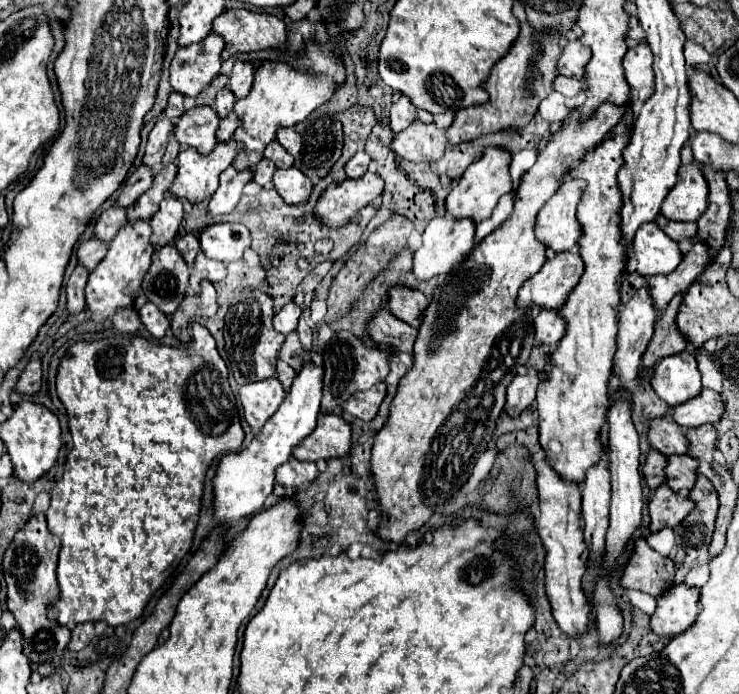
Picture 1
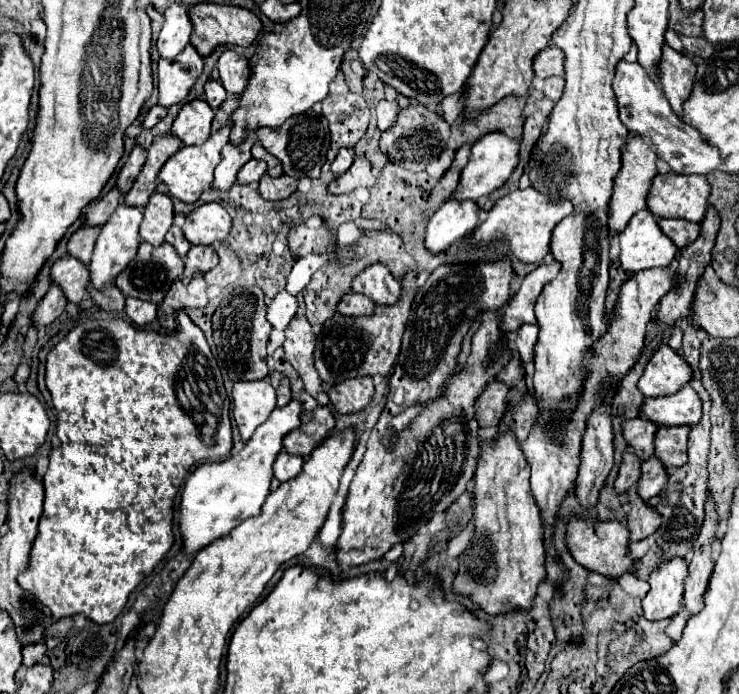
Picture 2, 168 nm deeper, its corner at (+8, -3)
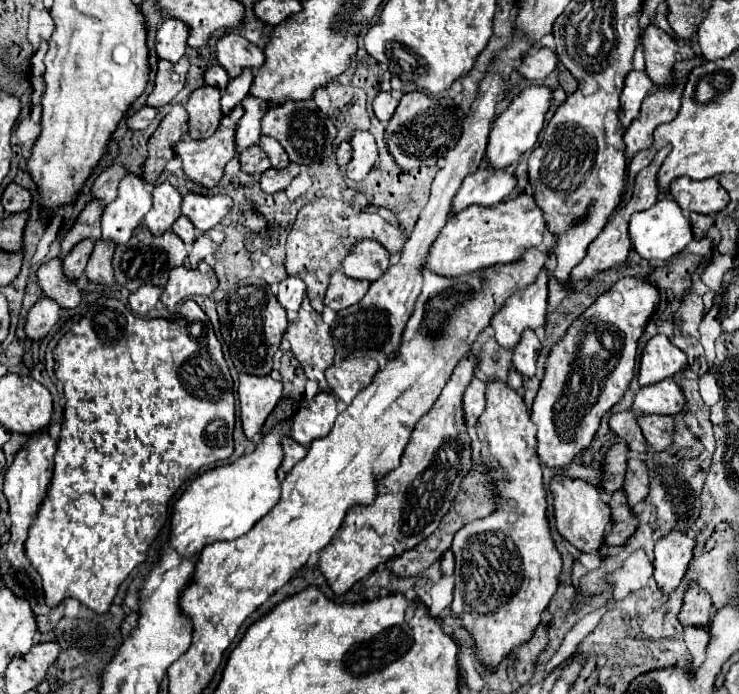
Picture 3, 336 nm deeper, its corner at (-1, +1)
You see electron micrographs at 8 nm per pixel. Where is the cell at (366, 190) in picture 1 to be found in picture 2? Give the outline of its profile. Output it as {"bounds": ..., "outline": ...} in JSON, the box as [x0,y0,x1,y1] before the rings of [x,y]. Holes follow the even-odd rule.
{"bounds":[329,156,375,194],"outline":[[[355,156],[353,166],[329,184],[329,192],[347,194],[359,186],[373,186],[373,184],[375,184],[375,178],[371,176],[371,162],[365,160],[363,156]]]}

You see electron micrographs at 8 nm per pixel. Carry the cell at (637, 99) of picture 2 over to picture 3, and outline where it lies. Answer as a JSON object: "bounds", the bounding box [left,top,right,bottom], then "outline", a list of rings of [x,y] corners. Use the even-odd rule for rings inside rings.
{"bounds":[620,70,654,128],"outline":[[[630,70],[626,80],[624,80],[624,88],[622,88],[622,96],[620,96],[620,122],[628,128],[628,124],[632,124],[632,120],[636,116],[640,116],[640,108],[644,98],[648,96],[648,92],[652,90],[654,82],[648,78],[648,74],[642,70]]]}

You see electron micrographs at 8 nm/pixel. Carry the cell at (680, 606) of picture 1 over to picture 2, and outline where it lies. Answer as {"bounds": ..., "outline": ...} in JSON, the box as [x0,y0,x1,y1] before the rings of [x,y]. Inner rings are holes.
{"bounds":[643,556,687,620],"outline":[[[673,556],[661,562],[649,574],[651,590],[643,598],[643,612],[647,620],[663,620],[675,616],[683,604],[683,580],[687,576],[687,560]]]}

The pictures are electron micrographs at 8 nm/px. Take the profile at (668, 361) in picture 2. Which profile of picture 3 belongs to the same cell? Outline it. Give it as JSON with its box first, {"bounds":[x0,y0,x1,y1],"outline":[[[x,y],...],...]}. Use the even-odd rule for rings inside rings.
{"bounds":[638,334,688,386],"outline":[[[658,334],[646,344],[642,352],[638,382],[640,386],[658,384],[660,380],[682,372],[684,368],[688,368],[684,352],[680,352],[680,348],[676,348],[664,334]]]}

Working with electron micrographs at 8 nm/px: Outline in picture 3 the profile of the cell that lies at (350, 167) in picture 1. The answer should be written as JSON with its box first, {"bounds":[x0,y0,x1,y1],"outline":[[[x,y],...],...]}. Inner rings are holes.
{"bounds":[336,142,352,170],"outline":[[[342,142],[336,150],[336,164],[340,166],[340,170],[346,170],[346,164],[350,158],[352,158],[352,146],[350,142]]]}

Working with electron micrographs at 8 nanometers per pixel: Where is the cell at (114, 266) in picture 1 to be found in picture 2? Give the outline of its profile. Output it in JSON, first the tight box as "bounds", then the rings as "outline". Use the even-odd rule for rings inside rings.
{"bounds":[89,204,143,288],"outline":[[[119,204],[117,210],[111,214],[111,218],[103,224],[97,242],[95,242],[95,250],[93,250],[93,260],[89,264],[89,282],[95,288],[103,288],[105,284],[113,284],[115,276],[135,258],[137,246],[139,246],[139,224],[143,220],[143,212],[135,206],[127,206],[127,204]]]}

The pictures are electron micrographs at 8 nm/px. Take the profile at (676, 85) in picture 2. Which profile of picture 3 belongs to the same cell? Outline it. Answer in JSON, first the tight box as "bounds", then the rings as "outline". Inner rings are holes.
{"bounds":[642,26,696,84],"outline":[[[648,26],[642,34],[646,74],[652,76],[654,84],[668,84],[672,80],[672,68],[680,60],[692,60],[696,56],[684,42],[670,38],[658,26]]]}

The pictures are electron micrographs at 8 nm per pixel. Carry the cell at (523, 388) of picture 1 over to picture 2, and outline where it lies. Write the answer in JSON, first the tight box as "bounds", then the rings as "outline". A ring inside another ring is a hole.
{"bounds":[477,382,509,428],"outline":[[[489,382],[481,392],[477,406],[477,420],[481,428],[499,426],[505,410],[507,410],[507,394],[509,388],[503,382]]]}

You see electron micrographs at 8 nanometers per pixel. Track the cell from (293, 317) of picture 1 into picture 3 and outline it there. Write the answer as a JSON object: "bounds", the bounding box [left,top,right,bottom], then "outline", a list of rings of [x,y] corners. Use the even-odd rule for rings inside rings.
{"bounds":[278,276,306,312],"outline":[[[288,276],[280,282],[278,286],[278,302],[286,308],[286,310],[292,310],[292,312],[298,312],[300,310],[300,304],[306,296],[306,286],[300,278],[296,276]]]}

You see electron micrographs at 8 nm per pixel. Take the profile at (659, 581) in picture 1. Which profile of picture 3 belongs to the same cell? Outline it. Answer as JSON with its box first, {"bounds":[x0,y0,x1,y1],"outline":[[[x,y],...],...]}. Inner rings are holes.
{"bounds":[550,476,612,554],"outline":[[[556,476],[550,482],[550,490],[554,494],[554,512],[556,512],[556,528],[574,548],[588,554],[600,554],[606,546],[606,532],[612,528],[612,514],[608,504],[602,500],[600,492],[584,482],[584,480],[572,480],[572,478],[560,478]]]}

